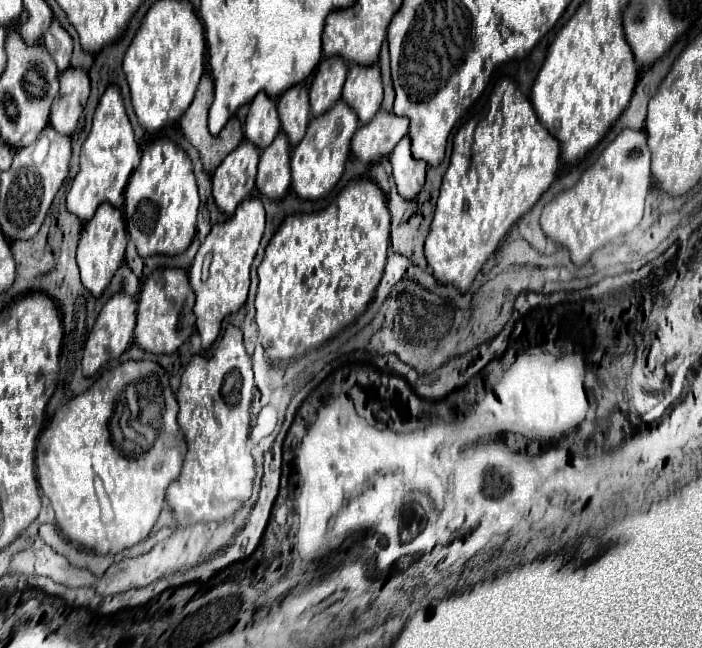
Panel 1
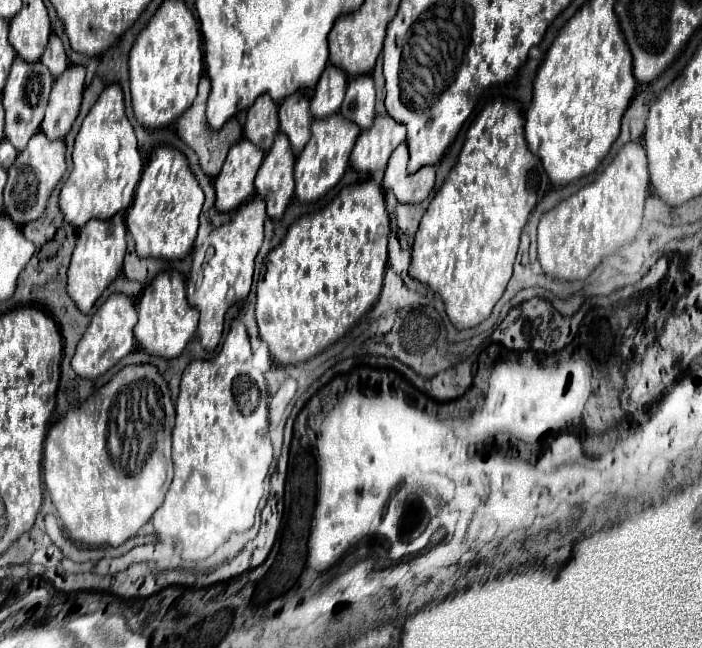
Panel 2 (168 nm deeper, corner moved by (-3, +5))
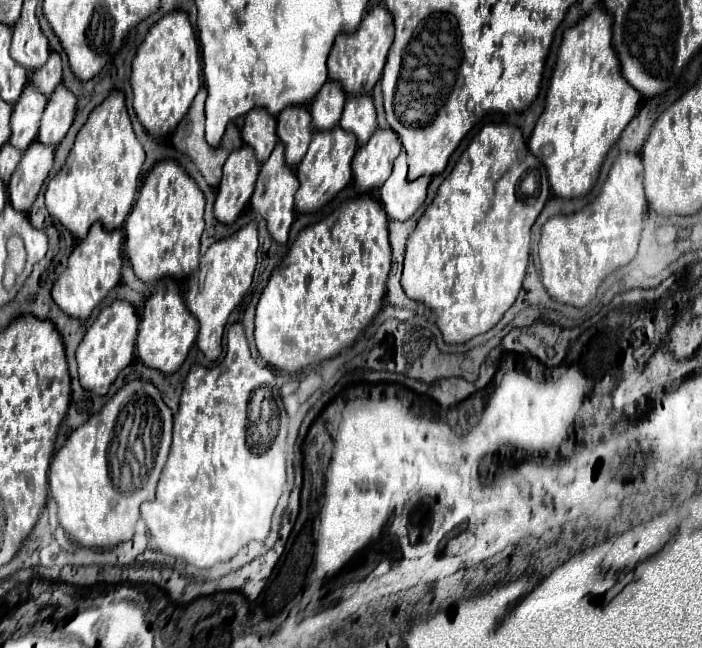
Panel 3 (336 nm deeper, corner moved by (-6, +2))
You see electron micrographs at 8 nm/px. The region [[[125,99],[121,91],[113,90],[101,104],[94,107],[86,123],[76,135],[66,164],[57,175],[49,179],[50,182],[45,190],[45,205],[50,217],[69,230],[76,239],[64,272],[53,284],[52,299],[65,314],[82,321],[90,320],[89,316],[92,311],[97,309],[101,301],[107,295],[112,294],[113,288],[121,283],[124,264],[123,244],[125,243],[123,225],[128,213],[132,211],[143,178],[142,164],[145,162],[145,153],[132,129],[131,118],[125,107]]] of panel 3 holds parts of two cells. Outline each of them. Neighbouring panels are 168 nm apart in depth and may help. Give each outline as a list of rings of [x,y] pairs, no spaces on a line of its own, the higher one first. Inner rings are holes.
[[[113,90],[101,104],[94,107],[76,135],[66,164],[47,184],[47,212],[69,230],[76,241],[84,239],[96,222],[104,223],[108,230],[123,229],[139,193],[145,153],[132,129],[125,99],[121,91]]]
[[[101,222],[93,224],[88,235],[76,241],[64,272],[56,279],[51,291],[55,304],[65,314],[82,321],[90,320],[92,311],[97,309],[107,295],[112,294],[113,288],[121,283],[124,243],[123,229],[108,230]]]

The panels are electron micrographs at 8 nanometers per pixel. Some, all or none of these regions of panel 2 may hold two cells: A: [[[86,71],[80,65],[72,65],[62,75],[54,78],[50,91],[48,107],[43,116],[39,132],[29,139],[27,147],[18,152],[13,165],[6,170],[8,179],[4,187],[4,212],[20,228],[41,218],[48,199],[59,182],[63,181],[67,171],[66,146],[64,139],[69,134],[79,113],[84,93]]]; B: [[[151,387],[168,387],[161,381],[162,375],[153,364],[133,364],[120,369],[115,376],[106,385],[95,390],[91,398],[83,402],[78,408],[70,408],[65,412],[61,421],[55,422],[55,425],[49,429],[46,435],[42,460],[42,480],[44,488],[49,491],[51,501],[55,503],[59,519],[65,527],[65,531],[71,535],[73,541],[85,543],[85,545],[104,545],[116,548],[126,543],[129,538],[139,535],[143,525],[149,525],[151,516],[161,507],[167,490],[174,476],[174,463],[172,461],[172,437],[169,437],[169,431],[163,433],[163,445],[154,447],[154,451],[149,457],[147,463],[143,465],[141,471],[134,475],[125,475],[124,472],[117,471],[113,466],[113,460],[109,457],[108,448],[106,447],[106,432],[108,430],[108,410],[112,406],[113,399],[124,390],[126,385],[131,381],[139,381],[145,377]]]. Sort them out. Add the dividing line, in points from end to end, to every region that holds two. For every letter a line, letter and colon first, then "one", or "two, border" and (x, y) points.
A: two, border (40, 129), (49, 138), (61, 138), (63, 140)
B: one

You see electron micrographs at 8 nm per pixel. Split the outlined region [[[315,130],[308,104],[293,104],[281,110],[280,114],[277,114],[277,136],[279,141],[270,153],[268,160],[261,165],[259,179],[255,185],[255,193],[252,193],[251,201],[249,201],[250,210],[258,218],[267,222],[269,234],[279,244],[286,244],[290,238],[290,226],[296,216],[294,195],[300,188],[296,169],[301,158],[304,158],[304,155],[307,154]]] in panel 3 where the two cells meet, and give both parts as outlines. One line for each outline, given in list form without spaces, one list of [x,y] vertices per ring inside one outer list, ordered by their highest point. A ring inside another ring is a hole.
[[[293,104],[277,114],[277,136],[285,144],[285,161],[289,168],[297,169],[307,154],[315,130],[308,104]]]
[[[278,141],[268,160],[260,167],[259,179],[255,185],[255,193],[252,193],[251,201],[249,201],[249,208],[258,218],[267,222],[269,234],[279,244],[286,244],[290,238],[290,226],[296,216],[294,195],[299,188],[300,181],[297,178],[296,170],[289,168],[285,161],[285,144]]]

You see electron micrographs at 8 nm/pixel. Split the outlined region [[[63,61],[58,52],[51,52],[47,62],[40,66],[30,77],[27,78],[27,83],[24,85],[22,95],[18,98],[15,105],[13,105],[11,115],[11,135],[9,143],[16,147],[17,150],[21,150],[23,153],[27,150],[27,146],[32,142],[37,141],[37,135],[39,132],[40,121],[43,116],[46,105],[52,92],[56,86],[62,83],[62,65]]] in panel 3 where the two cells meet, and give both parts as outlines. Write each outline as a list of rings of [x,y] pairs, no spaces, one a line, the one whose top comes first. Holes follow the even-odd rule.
[[[51,52],[47,62],[32,73],[33,81],[42,91],[42,94],[50,97],[56,86],[62,83],[62,65],[63,61],[58,52]]]
[[[30,75],[22,90],[22,95],[12,109],[9,143],[17,150],[24,153],[27,146],[37,141],[40,121],[48,100],[49,97],[42,94]]]

